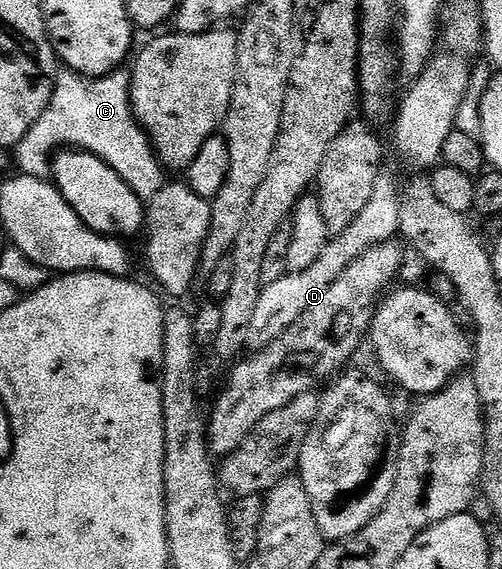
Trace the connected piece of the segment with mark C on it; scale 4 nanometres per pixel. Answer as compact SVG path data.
M117 69L110 75L99 77L67 73L60 80L55 80L52 100L30 133L26 133L22 150L28 155L36 155L40 151L40 143L44 147L64 143L60 145L71 145L90 155L97 155L103 163L110 165L110 169L114 169L114 173L118 173L118 177L122 177L122 181L126 181L126 185L130 185L135 195L148 201L166 186L166 171L147 131L141 128L132 114L130 79L122 72Z

